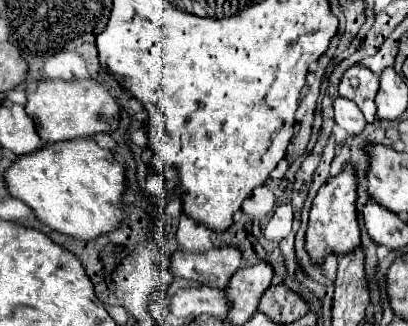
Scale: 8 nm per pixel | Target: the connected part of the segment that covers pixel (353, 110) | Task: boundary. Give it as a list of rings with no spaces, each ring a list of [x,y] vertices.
[[[337,98],[333,102],[333,108],[335,108],[335,122],[341,128],[345,128],[351,136],[363,132],[363,128],[365,128],[367,122],[365,122],[361,110],[355,106],[355,102],[345,100],[345,98]]]

